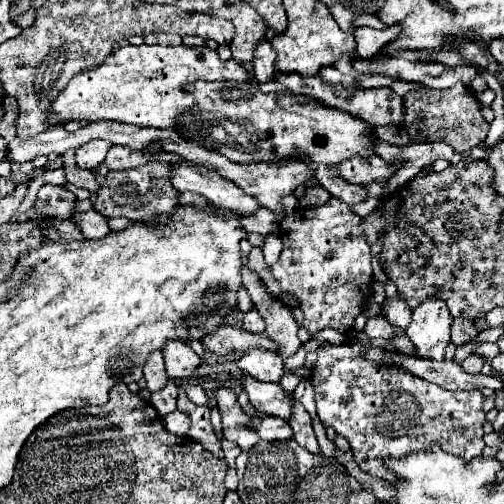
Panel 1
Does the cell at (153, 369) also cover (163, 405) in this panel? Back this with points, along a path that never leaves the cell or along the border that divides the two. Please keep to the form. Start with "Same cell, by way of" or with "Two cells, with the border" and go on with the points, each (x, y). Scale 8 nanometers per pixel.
Two cells, with the border (152, 393), (163, 388), (164, 383), (167, 383), (168, 379)

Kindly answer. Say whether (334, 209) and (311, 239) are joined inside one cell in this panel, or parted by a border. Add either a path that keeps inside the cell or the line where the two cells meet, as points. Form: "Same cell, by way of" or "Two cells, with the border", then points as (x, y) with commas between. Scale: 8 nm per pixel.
Same cell, by way of (320, 226)

